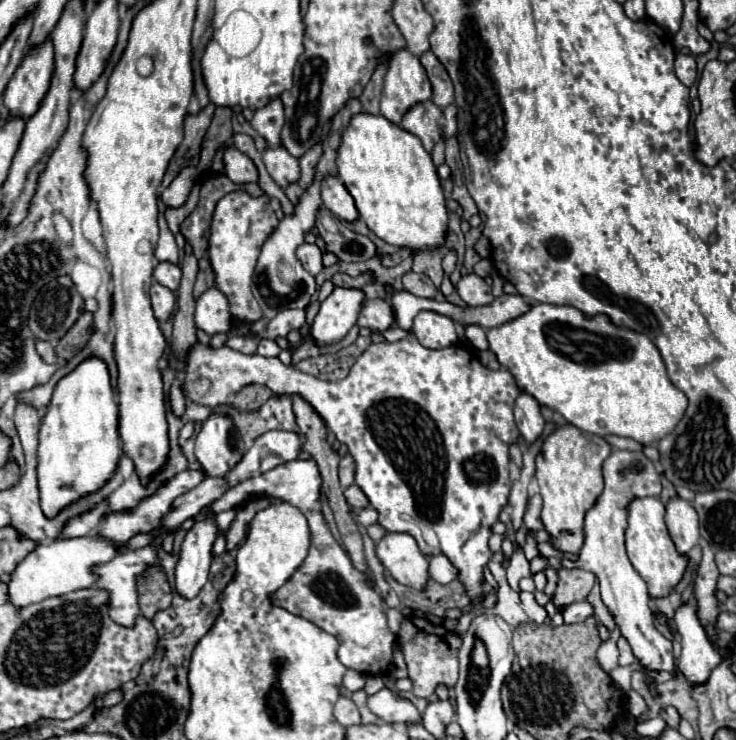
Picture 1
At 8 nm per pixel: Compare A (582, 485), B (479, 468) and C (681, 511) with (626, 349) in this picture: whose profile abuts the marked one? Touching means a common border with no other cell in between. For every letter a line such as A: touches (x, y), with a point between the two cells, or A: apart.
A: touches (583, 429)
B: touches (512, 375)
C: apart

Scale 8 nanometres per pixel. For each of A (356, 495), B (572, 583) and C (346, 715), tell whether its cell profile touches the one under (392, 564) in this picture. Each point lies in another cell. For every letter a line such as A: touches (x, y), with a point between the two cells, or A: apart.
A: apart
B: apart
C: apart

